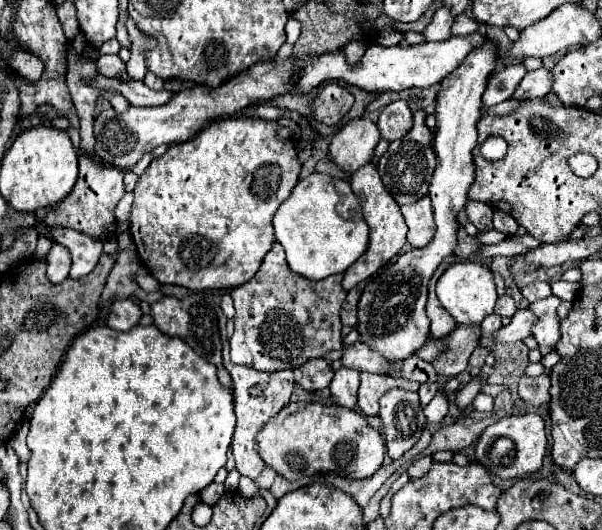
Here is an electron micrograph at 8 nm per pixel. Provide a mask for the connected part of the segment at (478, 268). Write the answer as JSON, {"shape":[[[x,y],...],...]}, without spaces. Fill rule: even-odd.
{"shape":[[[458,261],[452,263],[436,283],[436,295],[444,309],[458,321],[458,325],[478,325],[486,315],[494,311],[494,303],[498,299],[492,271],[486,263],[480,261]]]}

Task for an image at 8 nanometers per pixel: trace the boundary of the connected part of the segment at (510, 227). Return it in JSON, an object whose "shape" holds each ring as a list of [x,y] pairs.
{"shape":[[[495,210],[493,216],[494,229],[498,231],[505,231],[508,235],[513,235],[517,229],[517,222],[506,212]]]}

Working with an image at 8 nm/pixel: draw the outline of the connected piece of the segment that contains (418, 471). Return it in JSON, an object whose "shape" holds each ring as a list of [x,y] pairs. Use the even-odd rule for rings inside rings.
{"shape":[[[422,457],[422,459],[418,459],[418,461],[414,461],[410,467],[408,467],[408,475],[410,475],[410,479],[416,479],[416,477],[424,477],[428,471],[430,471],[430,467],[432,467],[432,457]]]}

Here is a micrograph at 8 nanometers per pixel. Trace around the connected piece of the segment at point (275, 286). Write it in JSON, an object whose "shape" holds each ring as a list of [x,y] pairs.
{"shape":[[[274,243],[258,273],[244,285],[230,291],[234,299],[234,335],[230,359],[256,371],[284,371],[304,365],[308,359],[324,357],[342,347],[340,307],[346,299],[342,275],[326,281],[306,281],[288,269],[282,245]]]}

